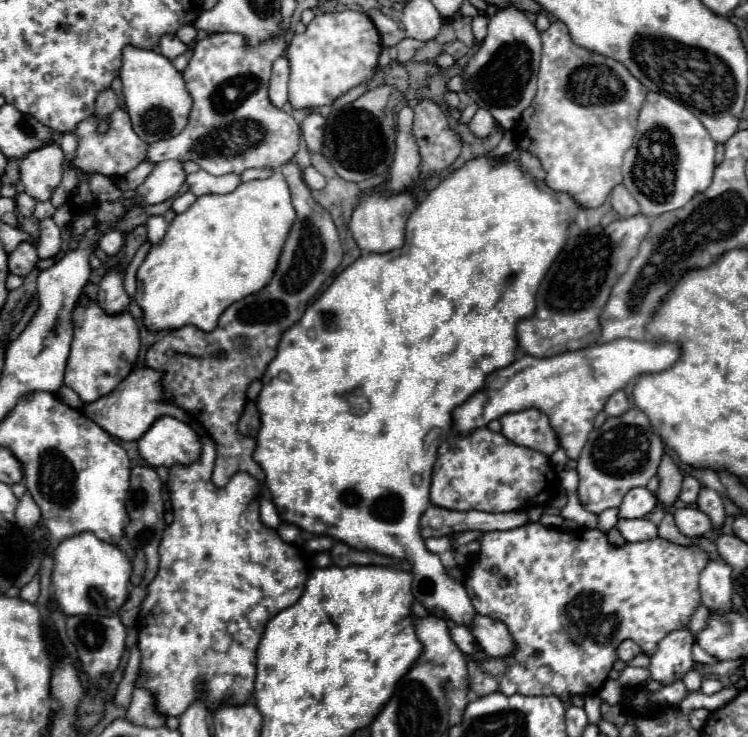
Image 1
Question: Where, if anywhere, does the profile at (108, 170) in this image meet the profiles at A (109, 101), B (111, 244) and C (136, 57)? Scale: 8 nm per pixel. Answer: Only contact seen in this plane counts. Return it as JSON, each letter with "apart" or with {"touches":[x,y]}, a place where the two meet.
{"A":{"touches":[106,116]},"B":"apart","C":{"touches":[133,127]}}

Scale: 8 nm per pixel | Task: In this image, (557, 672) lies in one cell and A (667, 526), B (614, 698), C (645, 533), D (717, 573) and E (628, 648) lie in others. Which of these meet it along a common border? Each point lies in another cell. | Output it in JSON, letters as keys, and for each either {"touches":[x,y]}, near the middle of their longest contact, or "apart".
{"A":{"touches":[675,542]},"B":{"touches":[601,686]},"C":{"touches":[642,540]},"D":{"touches":[698,580]},"E":{"touches":[624,640]}}

